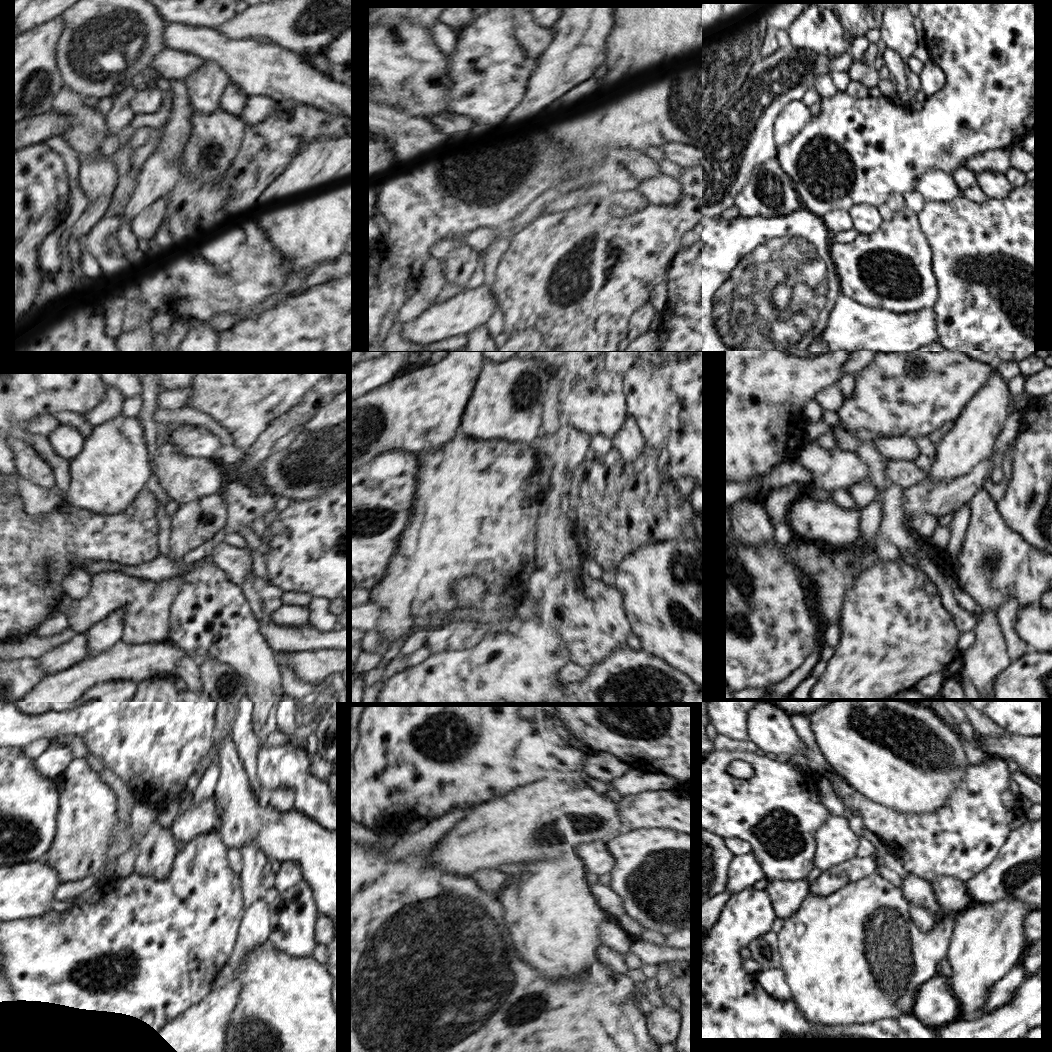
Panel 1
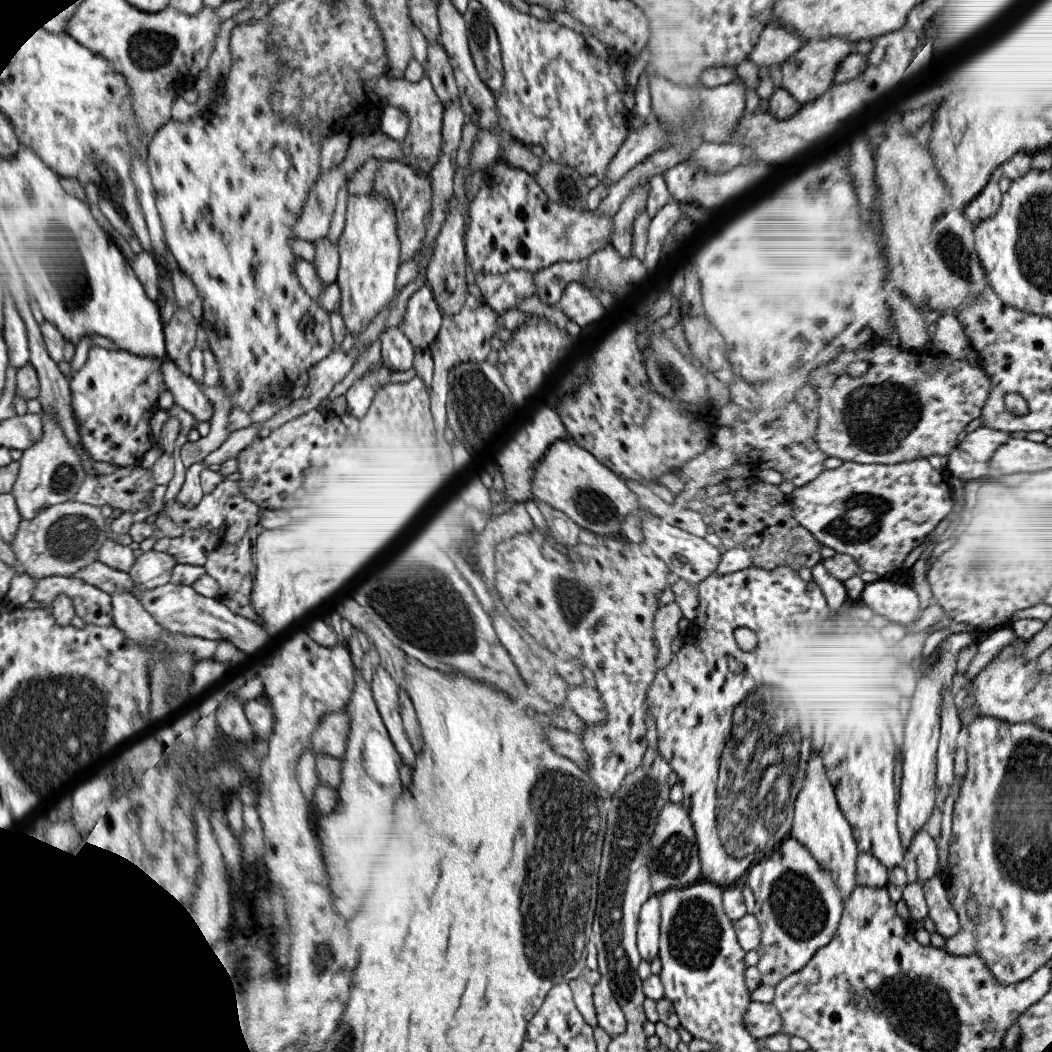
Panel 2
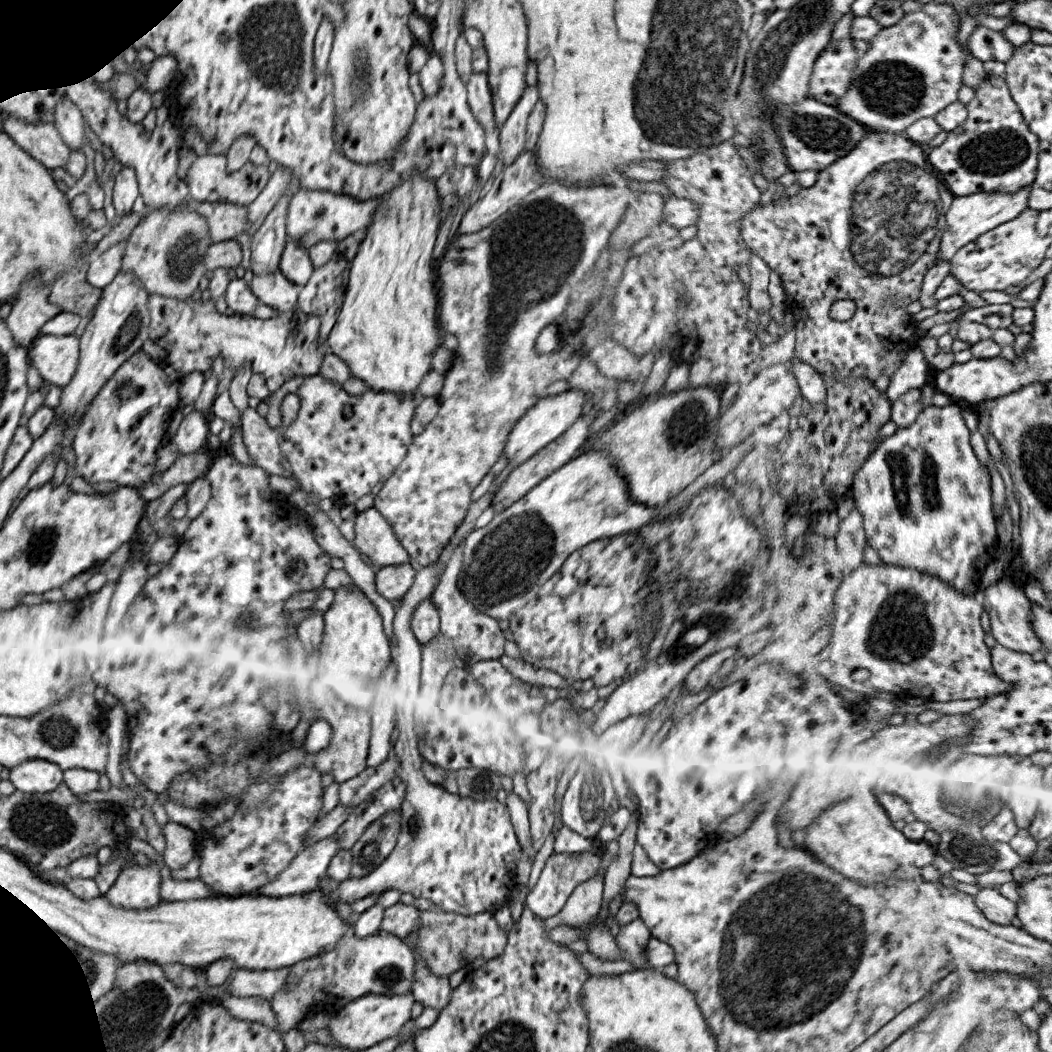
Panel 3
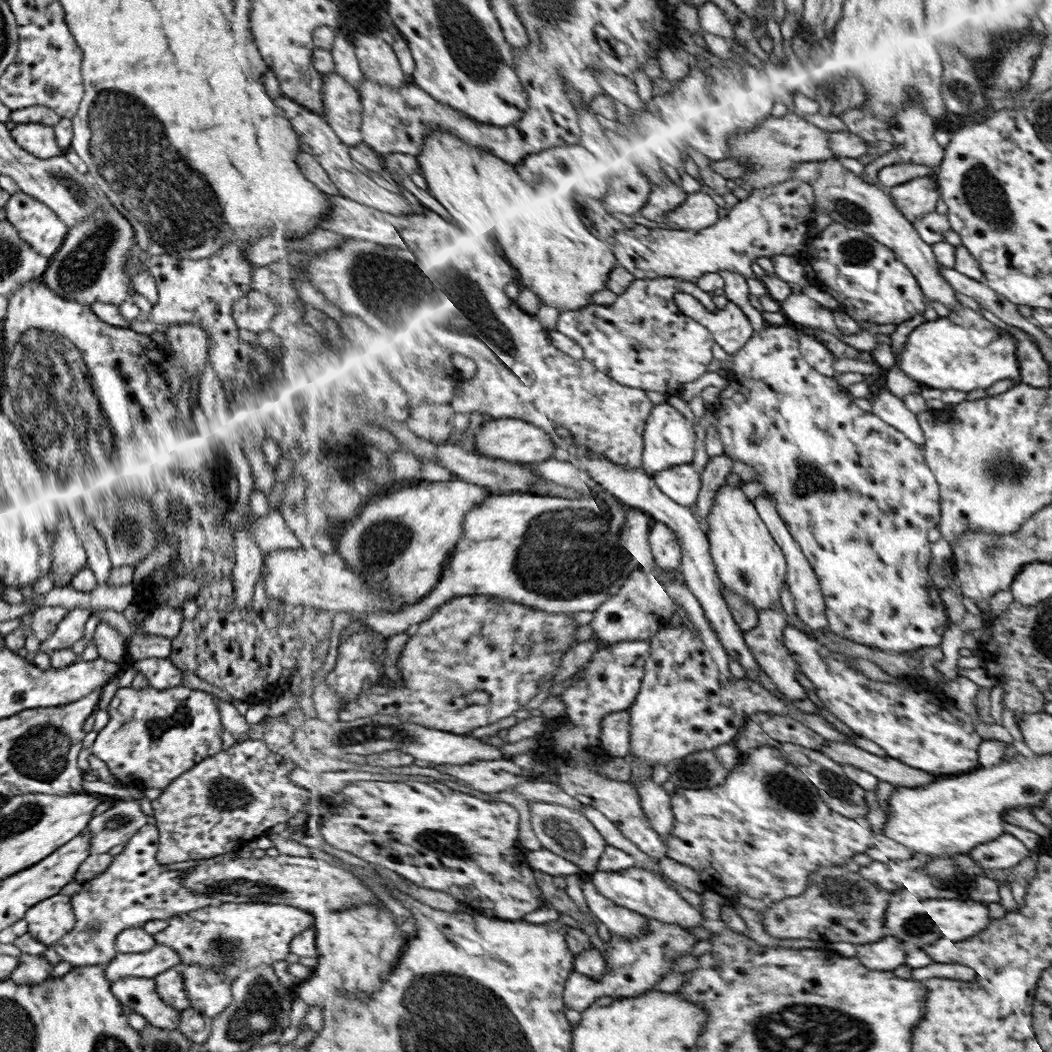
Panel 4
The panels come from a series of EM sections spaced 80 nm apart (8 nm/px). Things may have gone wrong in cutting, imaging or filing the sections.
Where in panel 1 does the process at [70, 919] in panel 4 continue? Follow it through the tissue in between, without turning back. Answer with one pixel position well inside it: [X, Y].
[836, 842]

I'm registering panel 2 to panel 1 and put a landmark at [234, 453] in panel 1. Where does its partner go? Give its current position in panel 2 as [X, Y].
[427, 368]

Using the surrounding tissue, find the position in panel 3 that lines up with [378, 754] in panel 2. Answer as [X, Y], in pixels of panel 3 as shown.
[507, 88]

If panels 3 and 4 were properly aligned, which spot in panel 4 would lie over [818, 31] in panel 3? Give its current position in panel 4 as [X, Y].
[34, 183]

